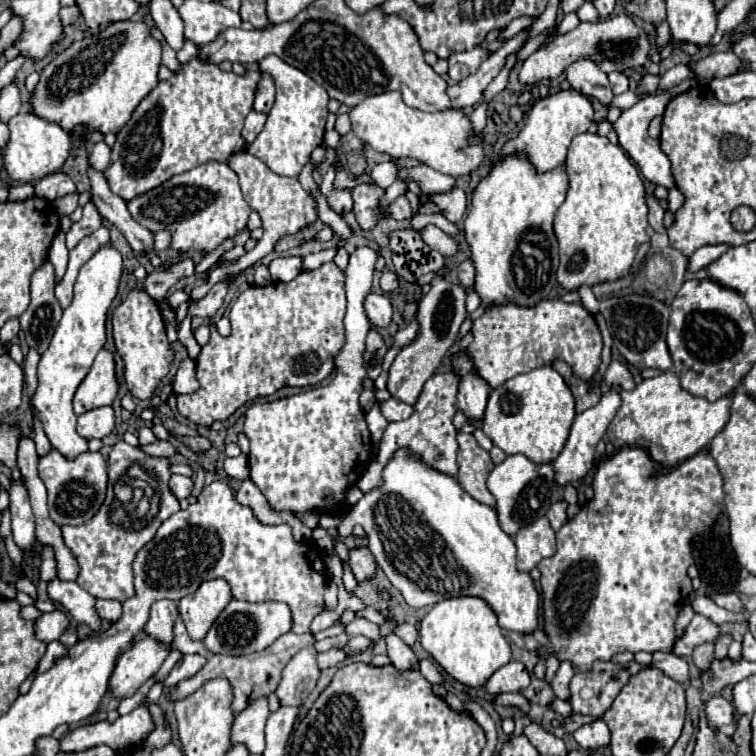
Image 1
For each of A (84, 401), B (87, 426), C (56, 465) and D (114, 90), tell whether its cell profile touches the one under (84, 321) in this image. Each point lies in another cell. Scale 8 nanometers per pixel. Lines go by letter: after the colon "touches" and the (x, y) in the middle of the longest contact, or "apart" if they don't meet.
A: touches (83, 380)
B: touches (77, 430)
C: touches (66, 456)
D: apart

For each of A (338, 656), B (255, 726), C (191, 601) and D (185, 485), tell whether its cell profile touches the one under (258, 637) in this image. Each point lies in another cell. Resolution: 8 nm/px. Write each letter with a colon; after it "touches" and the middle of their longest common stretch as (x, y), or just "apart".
A: apart
B: apart
C: touches (217, 617)
D: apart

